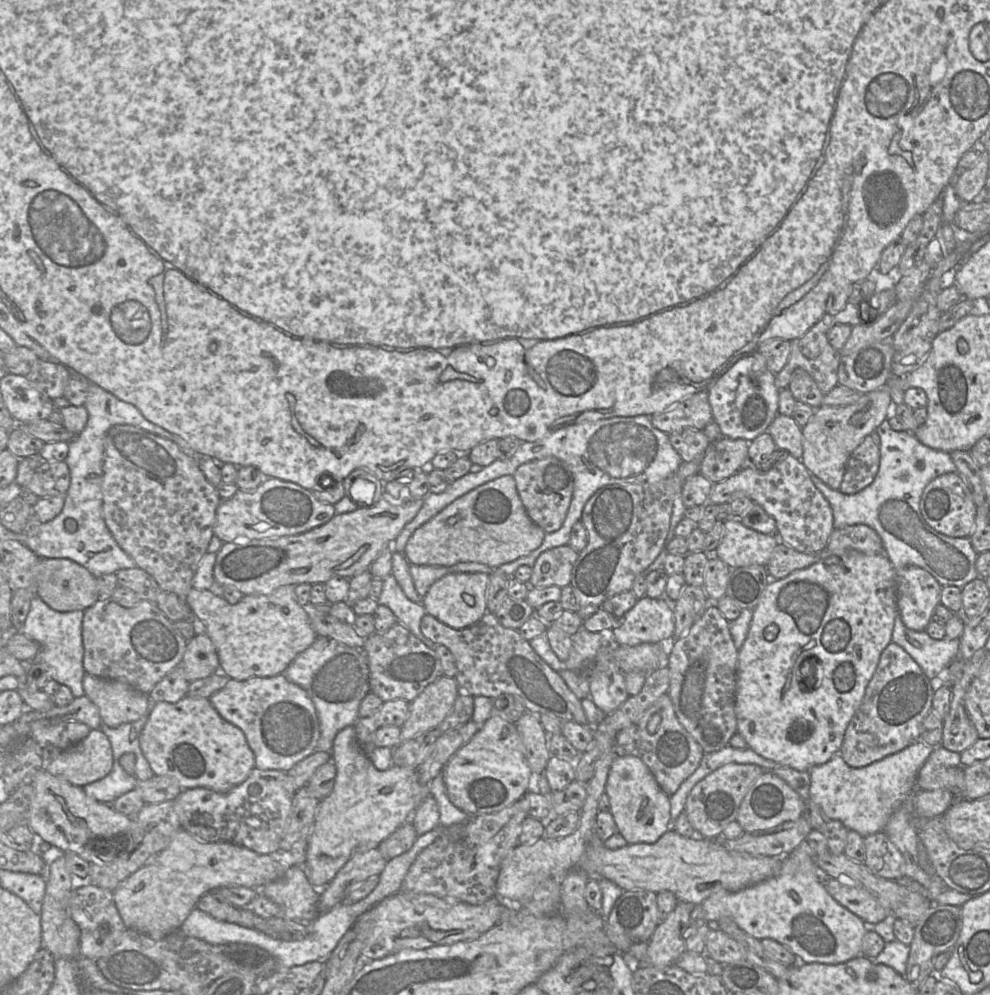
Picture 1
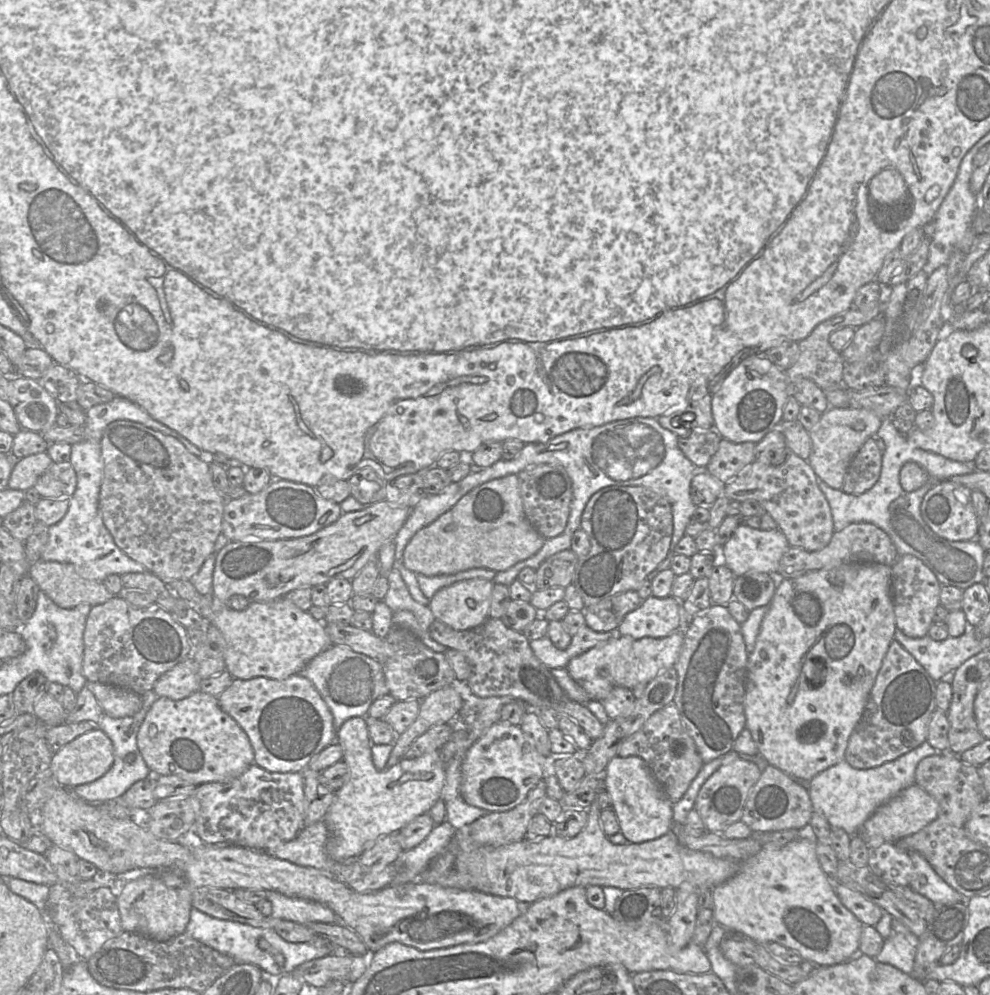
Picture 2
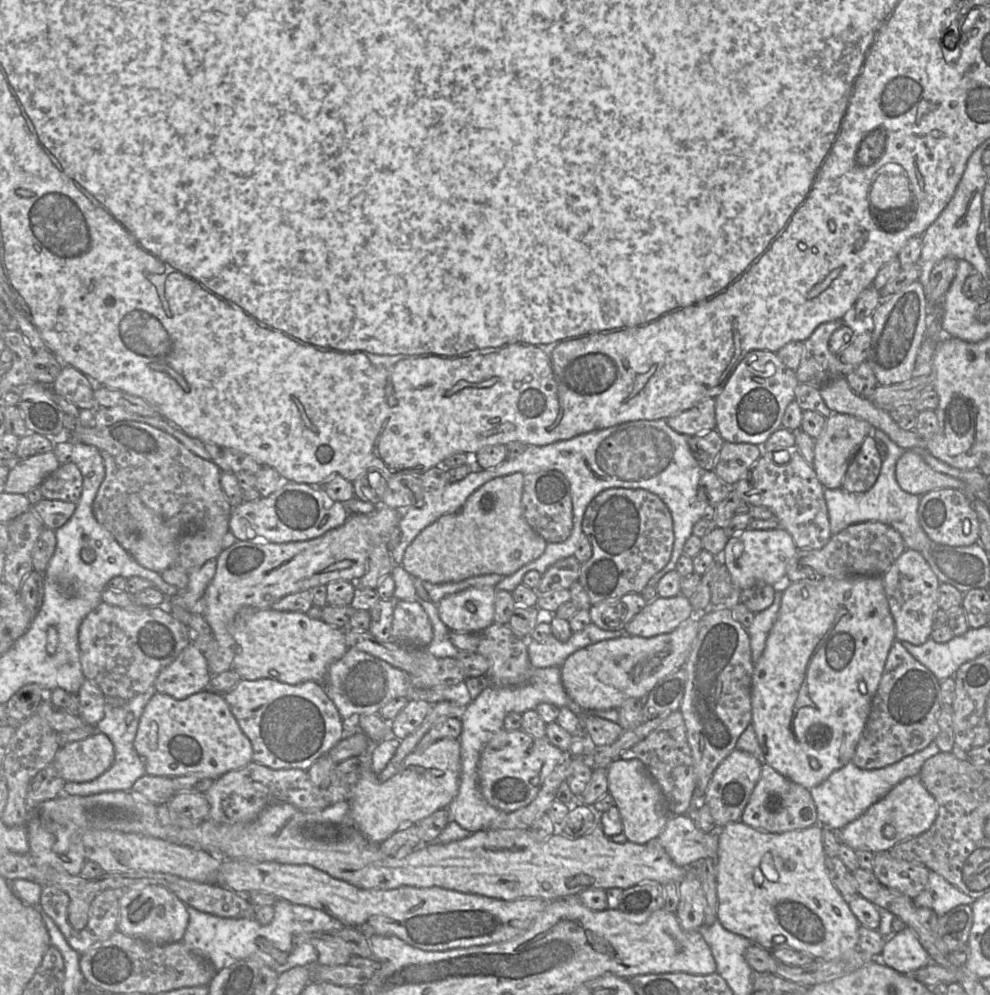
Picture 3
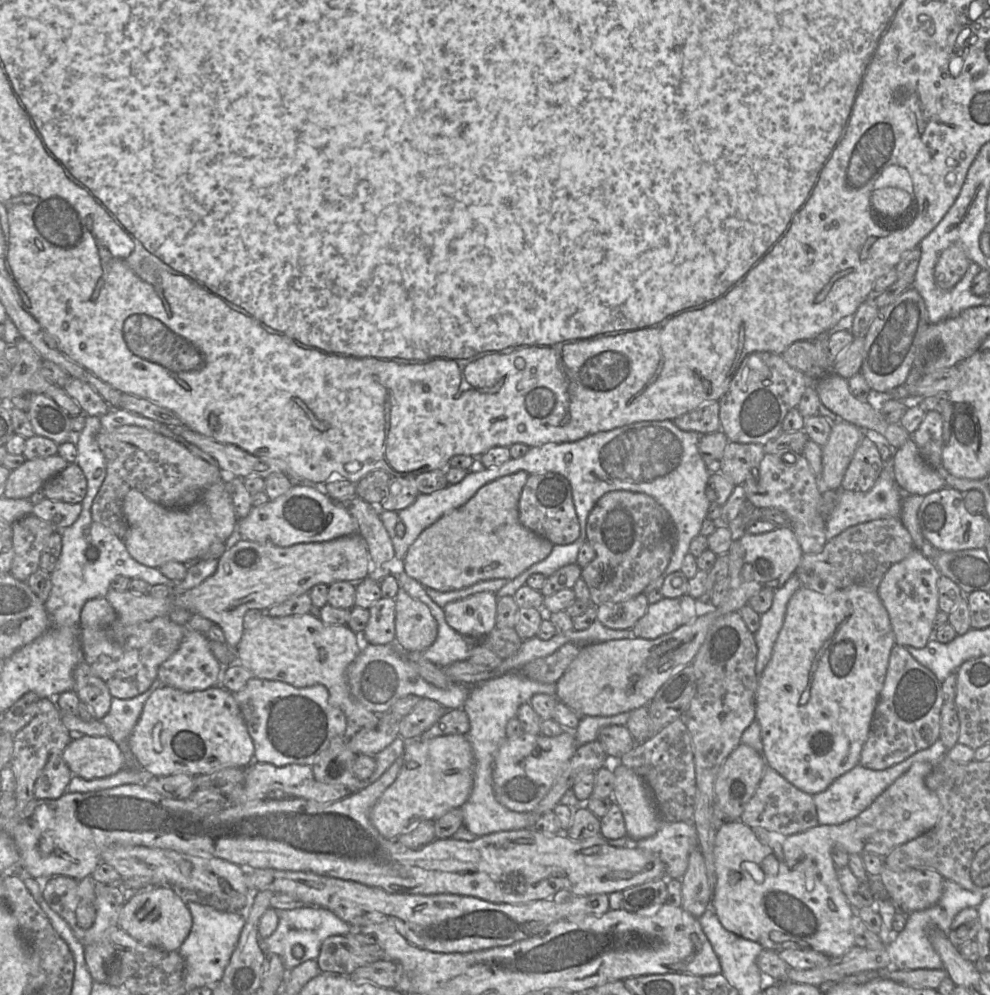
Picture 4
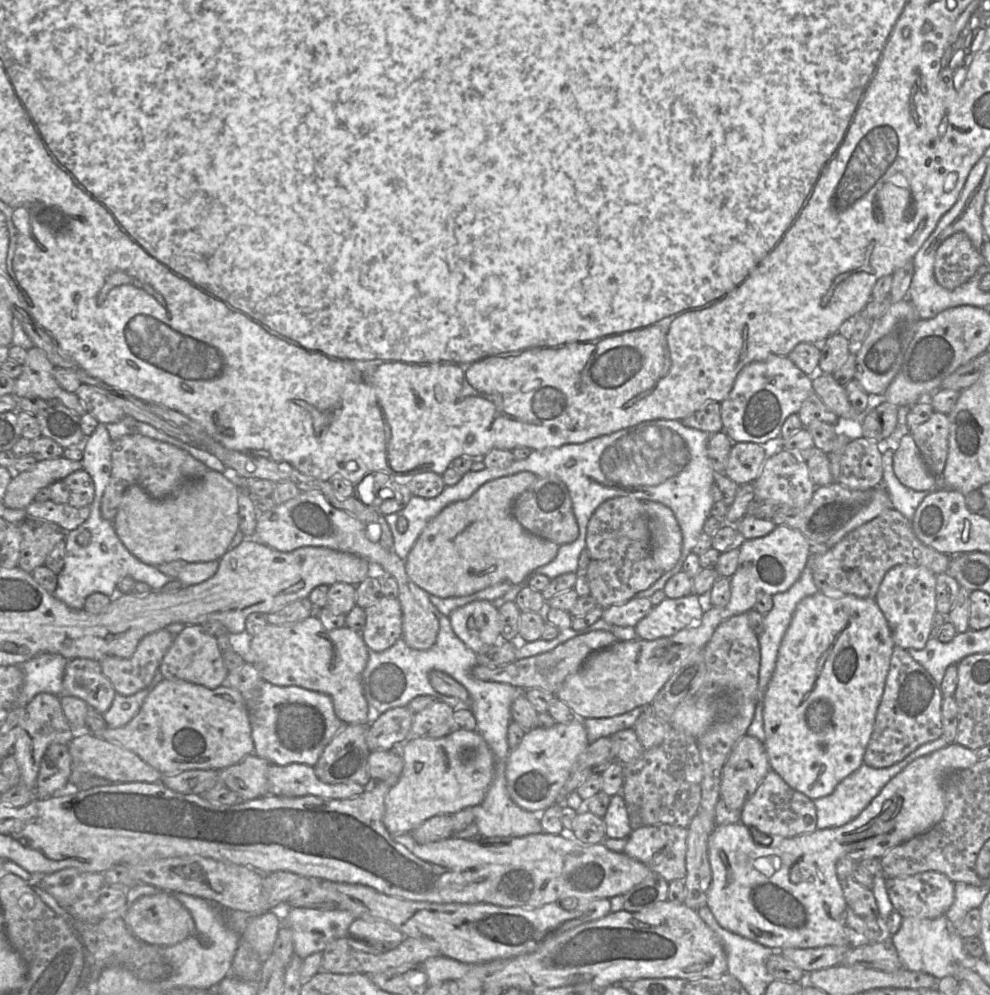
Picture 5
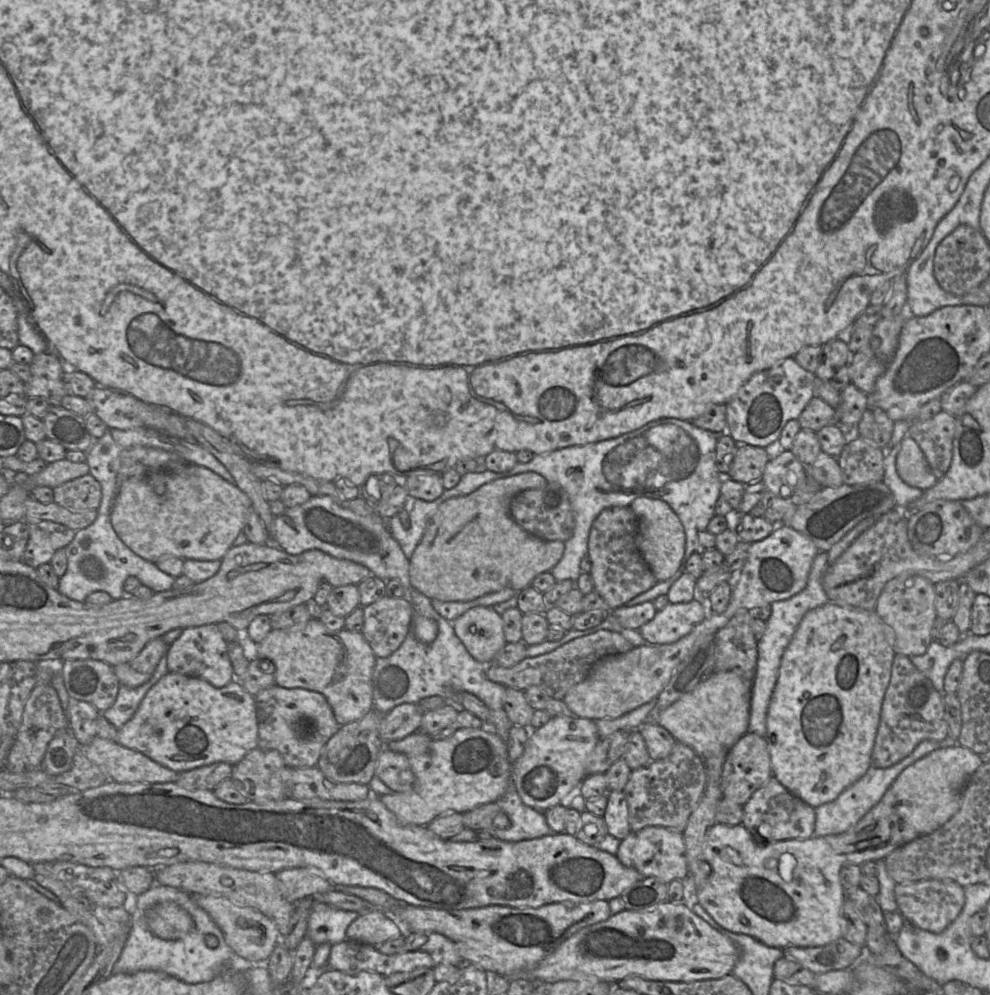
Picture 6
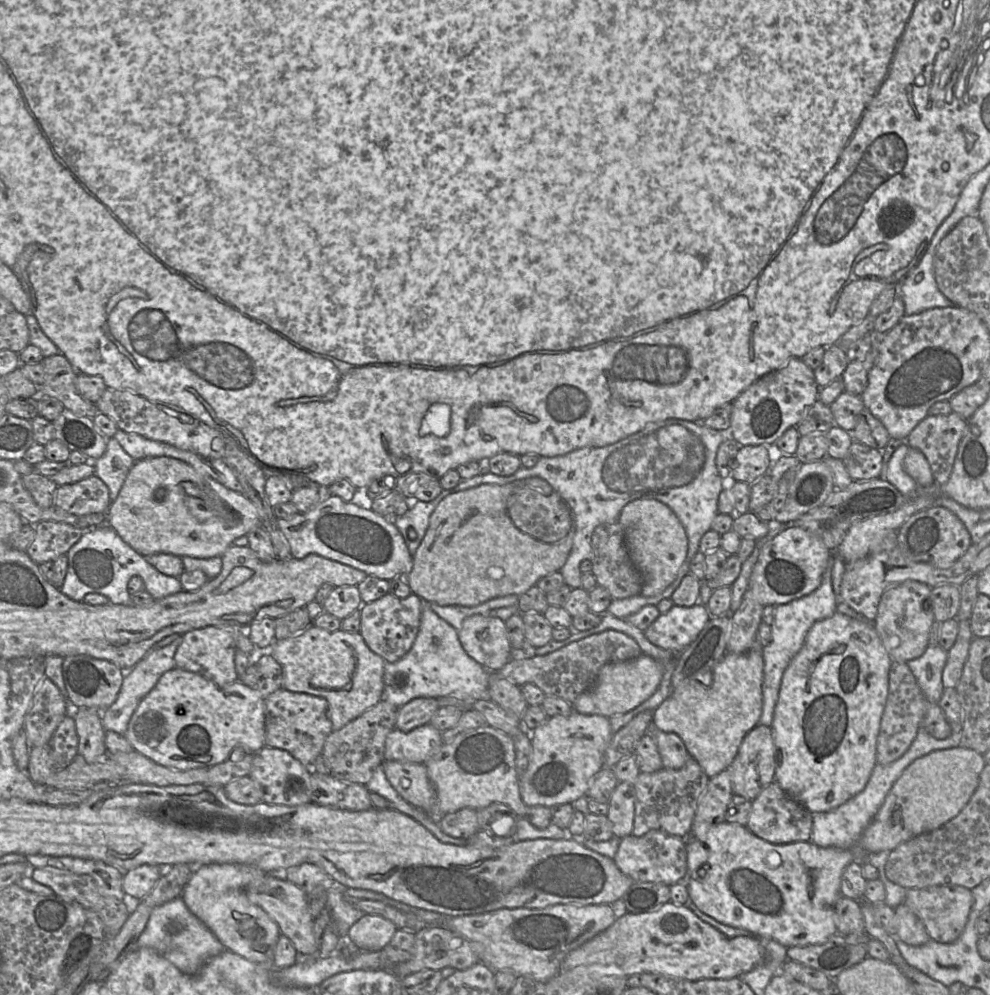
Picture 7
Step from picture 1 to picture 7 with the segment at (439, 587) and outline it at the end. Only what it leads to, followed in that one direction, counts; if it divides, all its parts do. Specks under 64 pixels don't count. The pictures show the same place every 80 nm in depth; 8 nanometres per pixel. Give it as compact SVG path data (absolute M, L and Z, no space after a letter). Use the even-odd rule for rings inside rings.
M472 615L463 621L458 637L466 653L488 671L499 671L510 660L505 622L499 618Z

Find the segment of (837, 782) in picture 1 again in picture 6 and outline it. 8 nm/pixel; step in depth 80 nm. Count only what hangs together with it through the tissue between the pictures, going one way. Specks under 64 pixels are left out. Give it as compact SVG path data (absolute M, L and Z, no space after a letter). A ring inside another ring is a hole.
M947 737L943 741L925 740L922 741L910 755L892 767L877 768L871 765L863 777L845 789L834 801L815 808L814 836L824 837L828 835L838 835L848 831L881 801L884 794L904 769L934 750L953 747L957 744L958 740L951 737Z

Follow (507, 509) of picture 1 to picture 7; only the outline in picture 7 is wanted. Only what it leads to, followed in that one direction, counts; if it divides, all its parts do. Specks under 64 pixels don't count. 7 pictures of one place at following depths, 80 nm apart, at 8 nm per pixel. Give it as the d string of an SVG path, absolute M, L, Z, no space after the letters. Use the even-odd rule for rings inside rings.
M531 477L505 485L482 484L452 493L441 500L430 516L425 536L413 555L412 570L406 577L412 593L419 596L424 603L475 607L499 597L520 596L536 586L541 578L561 570L573 546L575 534L573 521L567 536L553 544L543 543L521 532L510 519L506 502L515 489L525 486L534 488L545 495L550 495L554 491L546 480Z

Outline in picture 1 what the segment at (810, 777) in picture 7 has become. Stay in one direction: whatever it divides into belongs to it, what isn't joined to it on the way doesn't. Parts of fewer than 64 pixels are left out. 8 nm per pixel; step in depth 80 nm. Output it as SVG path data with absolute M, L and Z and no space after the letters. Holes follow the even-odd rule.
M855 550L832 553L807 568L796 570L785 578L770 582L754 608L747 637L738 652L735 714L737 733L744 738L748 747L765 759L798 771L809 771L816 765L828 762L835 754L840 754L846 729L863 700L882 652L892 642L897 614L896 573L885 554L866 555Z

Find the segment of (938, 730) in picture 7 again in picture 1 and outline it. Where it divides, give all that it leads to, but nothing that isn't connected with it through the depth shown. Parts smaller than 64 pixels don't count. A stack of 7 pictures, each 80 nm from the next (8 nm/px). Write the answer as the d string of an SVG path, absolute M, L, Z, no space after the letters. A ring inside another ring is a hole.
M891 642L882 652L863 700L851 719L840 755L853 768L862 768L895 754L919 740L924 719L932 710L934 690L914 659Z

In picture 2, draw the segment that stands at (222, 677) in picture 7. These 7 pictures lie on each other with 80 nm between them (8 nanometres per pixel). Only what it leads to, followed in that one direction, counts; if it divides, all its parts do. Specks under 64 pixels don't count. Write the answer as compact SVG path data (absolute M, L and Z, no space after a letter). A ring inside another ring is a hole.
M189 656L163 673L153 690L158 696L180 700L199 690L201 680L195 661Z

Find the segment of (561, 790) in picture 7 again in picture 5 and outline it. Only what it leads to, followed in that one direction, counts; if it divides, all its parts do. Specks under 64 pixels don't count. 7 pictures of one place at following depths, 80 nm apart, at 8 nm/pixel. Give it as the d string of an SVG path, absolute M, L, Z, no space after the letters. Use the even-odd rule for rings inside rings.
M583 720L570 724L555 723L550 728L535 727L527 731L520 744L509 753L506 766L507 788L511 799L528 811L543 811L557 803L558 794L566 782L573 765L586 749L589 741Z

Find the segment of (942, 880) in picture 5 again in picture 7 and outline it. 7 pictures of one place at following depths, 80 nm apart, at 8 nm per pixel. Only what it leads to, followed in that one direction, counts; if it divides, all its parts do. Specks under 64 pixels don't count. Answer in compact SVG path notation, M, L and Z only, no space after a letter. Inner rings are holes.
M958 885L908 888L904 902L923 922L930 938L941 943L955 941L963 932L974 903L971 889Z

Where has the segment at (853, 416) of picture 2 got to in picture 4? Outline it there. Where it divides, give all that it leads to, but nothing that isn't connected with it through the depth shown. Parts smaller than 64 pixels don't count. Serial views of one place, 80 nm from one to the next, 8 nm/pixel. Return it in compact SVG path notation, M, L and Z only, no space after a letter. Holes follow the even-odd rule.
M847 421L833 424L827 443L822 447L823 468L821 485L824 490L838 490L855 450L863 438L860 428Z

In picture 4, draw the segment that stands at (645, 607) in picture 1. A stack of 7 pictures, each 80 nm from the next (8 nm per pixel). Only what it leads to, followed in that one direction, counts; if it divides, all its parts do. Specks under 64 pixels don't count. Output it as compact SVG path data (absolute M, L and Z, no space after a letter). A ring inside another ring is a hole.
M690 595L665 598L649 604L645 615L631 629L633 636L654 640L672 633L697 618L695 599Z

